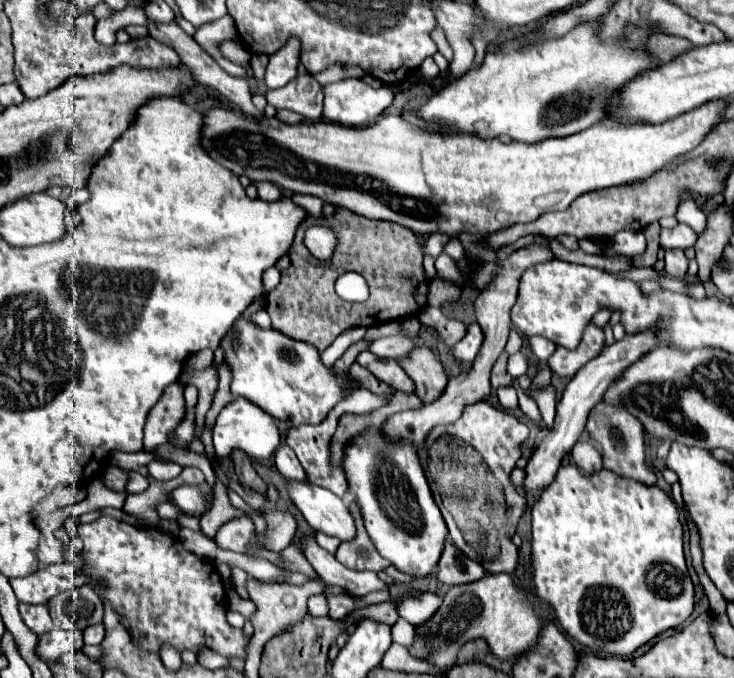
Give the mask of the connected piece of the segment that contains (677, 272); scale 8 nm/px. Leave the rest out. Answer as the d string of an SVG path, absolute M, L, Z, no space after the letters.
M670 249L666 251L666 269L664 273L668 277L676 277L676 279L684 279L686 277L686 271L688 271L688 259L684 255L682 249Z

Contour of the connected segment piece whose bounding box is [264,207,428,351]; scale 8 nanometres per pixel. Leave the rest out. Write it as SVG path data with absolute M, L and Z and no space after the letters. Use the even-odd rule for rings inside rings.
M338 209L336 215L324 219L314 219L308 217L296 231L294 243L288 251L292 265L288 269L282 271L280 283L266 295L266 305L264 309L268 311L270 319L272 319L272 327L282 331L284 335L292 337L292 339L300 339L306 343L312 343L318 347L318 351L324 351L342 331L352 329L352 327L372 327L372 325L380 325L386 321L394 321L394 319L402 319L402 317L410 317L416 311L420 311L426 305L426 293L428 293L428 281L424 277L424 269L422 269L422 247L418 243L418 237L404 225L398 223L390 223L390 221L374 221L374 219L366 219L362 215L356 215L348 209ZM312 225L324 225L328 229L334 231L334 235L338 237L338 245L332 253L332 257L328 261L318 261L304 245L304 233L308 227ZM346 271L356 271L360 275L364 275L364 279L368 281L370 287L370 299L364 303L348 303L344 299L340 299L335 292L335 282Z

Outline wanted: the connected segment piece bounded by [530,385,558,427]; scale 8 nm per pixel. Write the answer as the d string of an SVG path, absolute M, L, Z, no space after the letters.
M546 385L546 387L540 387L540 389L534 389L532 393L532 399L538 403L540 407L540 413L542 413L542 419L546 421L548 427L552 427L552 421L554 421L554 411L556 411L556 389L552 385Z

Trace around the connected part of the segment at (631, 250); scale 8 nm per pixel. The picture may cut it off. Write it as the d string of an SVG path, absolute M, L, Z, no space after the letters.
M624 231L618 233L616 237L612 237L612 241L608 241L608 245L600 245L600 241L594 241L600 249L610 249L616 251L618 255L626 255L626 257L634 257L634 255L642 255L646 251L646 239L644 233L636 233L636 231Z

